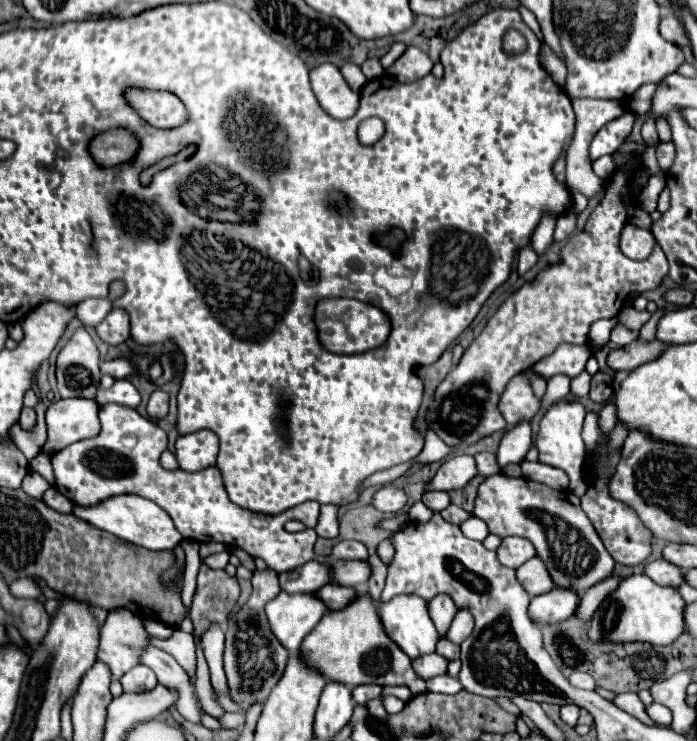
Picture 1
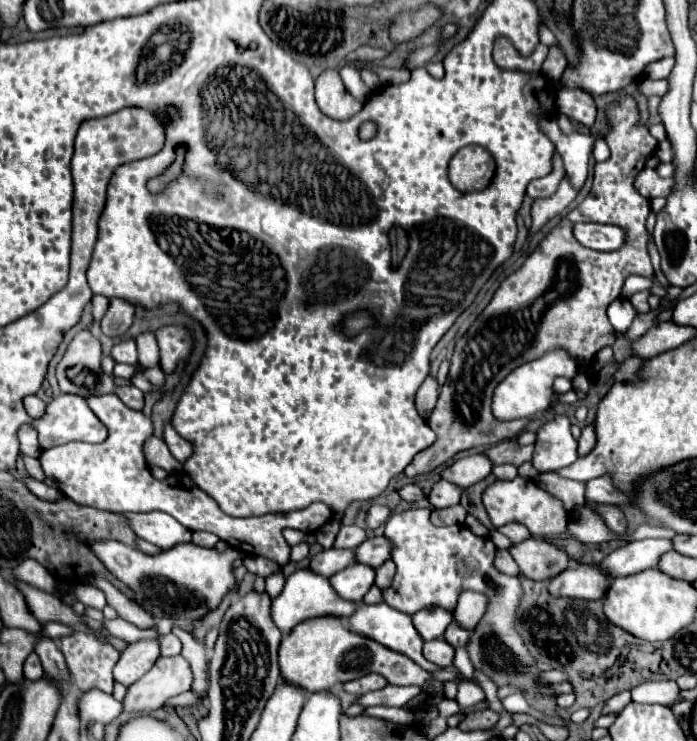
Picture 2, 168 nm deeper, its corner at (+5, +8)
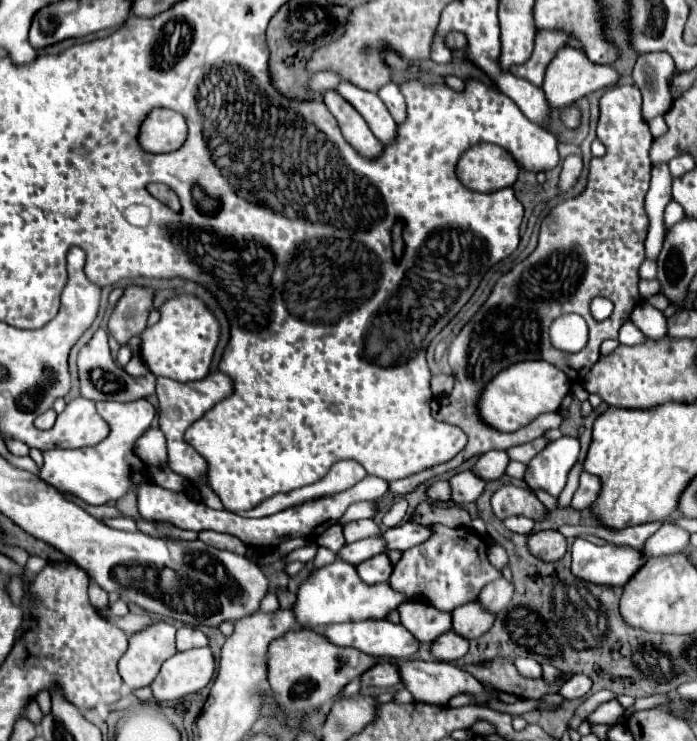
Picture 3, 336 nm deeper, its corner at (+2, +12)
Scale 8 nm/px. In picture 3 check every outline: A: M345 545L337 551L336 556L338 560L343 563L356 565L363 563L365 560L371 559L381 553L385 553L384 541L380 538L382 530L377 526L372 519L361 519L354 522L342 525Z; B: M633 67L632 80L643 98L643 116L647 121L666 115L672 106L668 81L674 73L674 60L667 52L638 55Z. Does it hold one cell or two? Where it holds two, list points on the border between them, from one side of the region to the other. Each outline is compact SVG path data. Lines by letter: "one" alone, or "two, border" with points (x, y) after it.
A: two, border (379, 536), (366, 537), (345, 543)
B: one

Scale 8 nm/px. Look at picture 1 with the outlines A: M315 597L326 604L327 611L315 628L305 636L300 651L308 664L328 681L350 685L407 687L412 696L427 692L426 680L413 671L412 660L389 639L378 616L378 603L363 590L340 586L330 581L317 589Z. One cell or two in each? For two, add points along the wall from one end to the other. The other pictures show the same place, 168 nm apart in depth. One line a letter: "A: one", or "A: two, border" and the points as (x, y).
A: two, border (360, 591), (343, 607), (327, 609)

